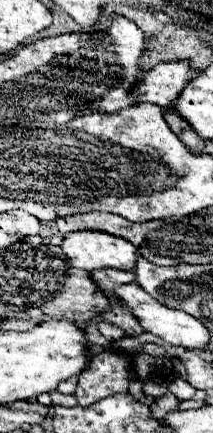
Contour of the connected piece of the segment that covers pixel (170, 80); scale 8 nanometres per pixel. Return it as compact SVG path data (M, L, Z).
M188 62L158 64L152 70L144 72L144 76L134 84L132 94L136 96L136 104L150 102L166 108L178 98L186 82L190 82L194 76L196 72L188 66Z

